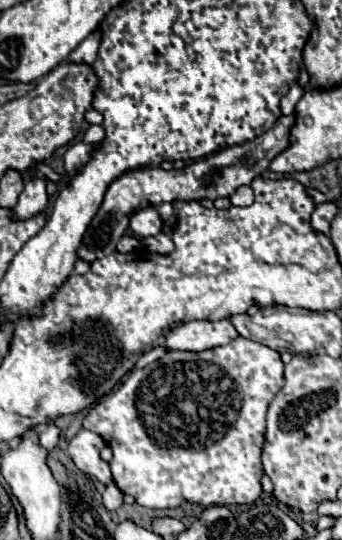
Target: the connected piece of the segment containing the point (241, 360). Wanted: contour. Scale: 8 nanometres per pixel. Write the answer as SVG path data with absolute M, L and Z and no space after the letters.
M238 336L226 346L204 352L172 350L158 362L130 372L128 380L88 410L84 428L108 442L114 452L110 468L116 486L146 508L176 508L184 502L202 508L214 504L252 504L262 494L260 478L264 470L260 454L266 432L266 410L282 386L284 364L280 354L260 342Z

